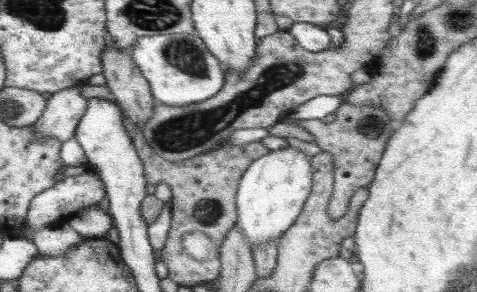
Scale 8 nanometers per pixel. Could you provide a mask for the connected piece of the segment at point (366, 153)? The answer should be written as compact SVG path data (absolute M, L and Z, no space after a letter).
M344 102L335 112L336 118L331 123L324 123L321 120L298 120L297 125L306 129L307 133L314 135L314 139L318 141L320 149L324 152L330 151L332 154L332 162L336 164L334 169L334 189L332 190L332 198L328 200L328 215L332 219L342 217L348 211L350 199L360 188L368 188L374 179L375 169L384 153L387 141L390 136L400 127L401 121L390 120L384 109L376 106L362 106Z

